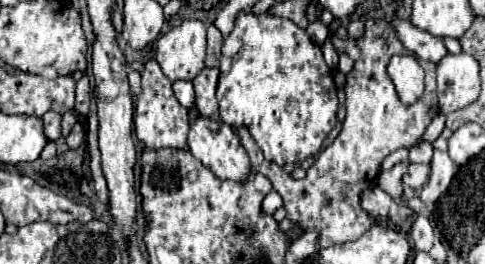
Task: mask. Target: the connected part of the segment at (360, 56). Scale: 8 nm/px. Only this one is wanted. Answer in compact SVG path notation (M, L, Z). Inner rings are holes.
M368 20L366 34L358 42L338 40L332 38L332 44L338 52L350 54L354 60L354 68L346 74L346 118L338 138L320 152L314 166L308 168L306 178L292 180L288 172L284 172L278 164L266 162L262 150L246 130L240 126L236 130L242 146L250 154L252 170L264 174L274 190L284 198L286 218L294 222L296 228L302 232L316 232L318 246L334 246L342 242L352 242L360 238L370 226L374 226L374 218L360 206L360 194L366 188L374 188L378 174L382 170L382 160L398 148L412 148L418 144L438 112L436 102L436 64L420 60L422 68L426 70L426 92L424 96L412 104L404 106L400 102L392 80L387 74L388 60L394 54L410 54L404 44L398 40L394 26L386 20Z

